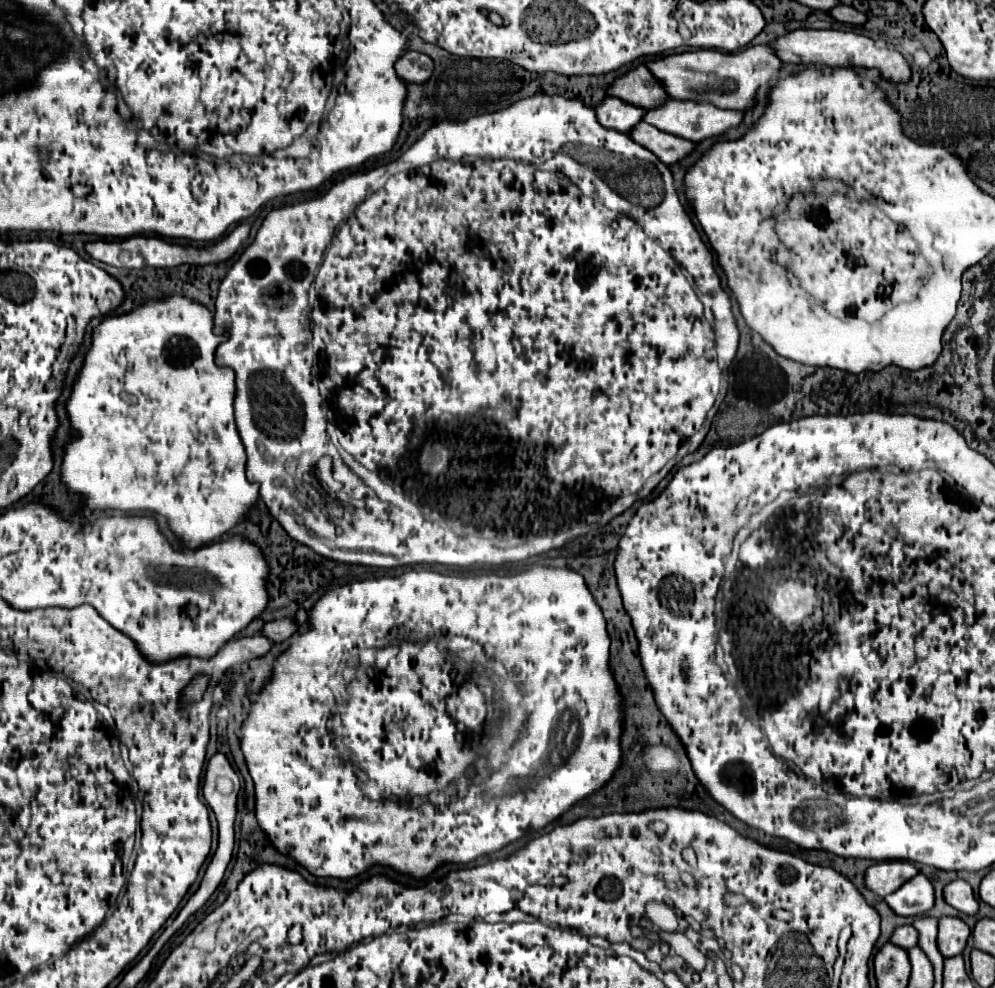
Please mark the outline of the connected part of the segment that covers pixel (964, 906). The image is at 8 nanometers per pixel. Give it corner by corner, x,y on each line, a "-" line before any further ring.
954,880
944,888
944,898
950,906
954,906
956,910
974,916
978,912
978,898
974,894
974,890
970,888
968,882
964,880

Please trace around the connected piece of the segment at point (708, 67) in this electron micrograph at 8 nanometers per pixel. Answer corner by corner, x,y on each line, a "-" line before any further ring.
750,46
740,52
718,52
718,50
694,50
684,54
672,54
662,60
646,64
654,76
664,82
670,98
708,102
718,108
732,110
752,110
756,104
758,90
772,80
782,66
782,60
776,56
770,46

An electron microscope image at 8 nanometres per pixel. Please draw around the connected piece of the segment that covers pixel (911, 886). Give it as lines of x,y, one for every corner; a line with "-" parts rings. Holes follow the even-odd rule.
924,874
914,876
902,888
884,898
888,906
900,916
920,916
934,906
934,886
-
918,912
918,914
910,914

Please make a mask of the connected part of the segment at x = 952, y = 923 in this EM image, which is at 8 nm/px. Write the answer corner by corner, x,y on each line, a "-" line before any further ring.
944,916
938,920
938,948
946,958
962,954
968,936
970,936
970,928
960,918

